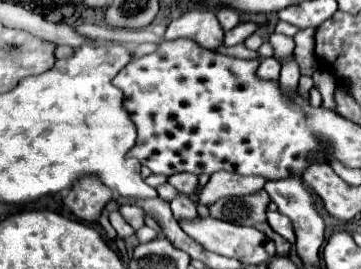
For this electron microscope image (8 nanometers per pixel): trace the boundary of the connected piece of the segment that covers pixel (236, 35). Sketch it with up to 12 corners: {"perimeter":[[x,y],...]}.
{"perimeter":[[241,23],[225,33],[223,45],[243,43],[257,25]]}

